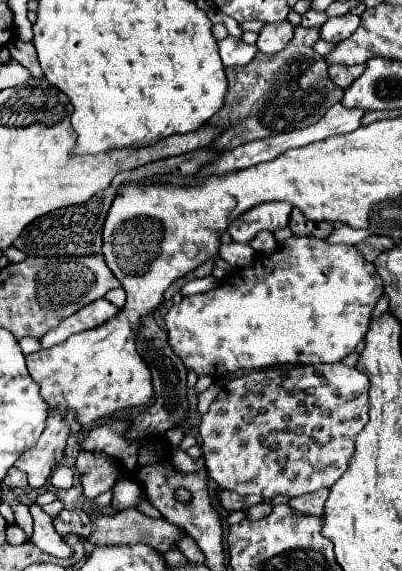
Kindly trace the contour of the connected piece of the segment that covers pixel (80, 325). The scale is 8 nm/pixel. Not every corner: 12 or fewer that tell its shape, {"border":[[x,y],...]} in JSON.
{"border":[[97,299],[61,321],[43,349],[61,345],[75,333],[103,325],[119,309]]}

